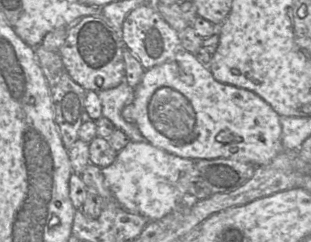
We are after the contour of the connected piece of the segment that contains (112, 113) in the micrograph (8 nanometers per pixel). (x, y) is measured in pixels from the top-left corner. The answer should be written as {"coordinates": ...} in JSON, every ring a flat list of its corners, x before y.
{"coordinates":[[126,80,117,87,97,92,102,103,102,116,109,119,116,129,123,131,132,142,146,140,136,124,127,122,122,116,122,110,131,102,134,89]]}

